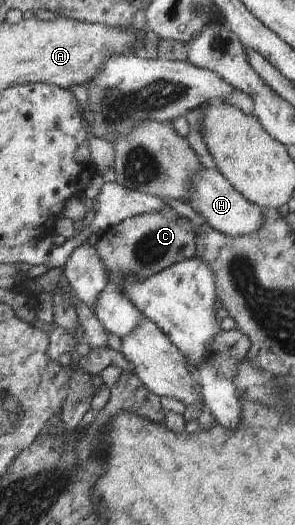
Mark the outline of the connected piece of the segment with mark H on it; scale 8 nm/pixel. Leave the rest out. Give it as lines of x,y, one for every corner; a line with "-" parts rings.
205,168
192,177
192,198
188,203
216,230
233,237
252,234
267,223
265,209
237,191
218,169

